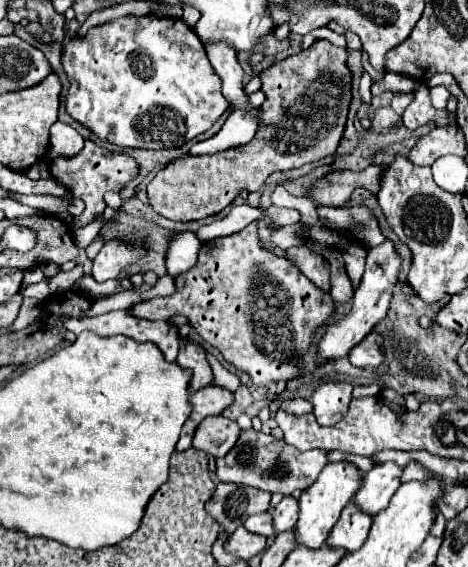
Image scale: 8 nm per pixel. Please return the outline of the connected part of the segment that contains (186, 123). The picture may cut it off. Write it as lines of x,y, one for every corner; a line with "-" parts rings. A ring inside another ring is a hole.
129,16
95,26
83,40
69,40
63,50
63,68
71,82
67,112
91,128
99,138
119,146
161,150
177,148
207,132
229,108
221,94
221,78
207,60
205,46
197,34
179,18

